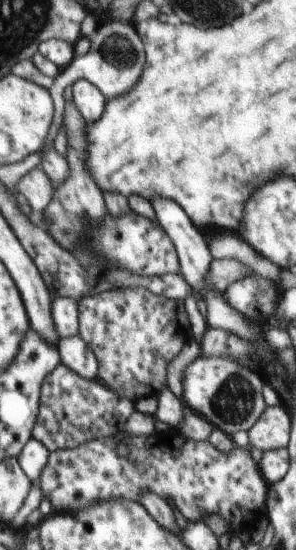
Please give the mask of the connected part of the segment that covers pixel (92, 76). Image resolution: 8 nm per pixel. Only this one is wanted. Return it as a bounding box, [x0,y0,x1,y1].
[46,20,147,148]

